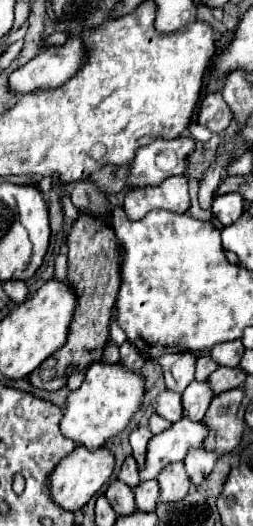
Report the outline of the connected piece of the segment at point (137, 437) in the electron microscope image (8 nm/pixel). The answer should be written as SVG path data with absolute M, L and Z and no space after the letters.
M137 427L137 429L133 429L131 435L129 435L129 443L131 443L131 447L133 447L133 457L135 457L135 461L137 461L139 465L143 465L145 451L147 451L147 443L149 443L151 435L153 435L153 433L149 431L149 427Z

